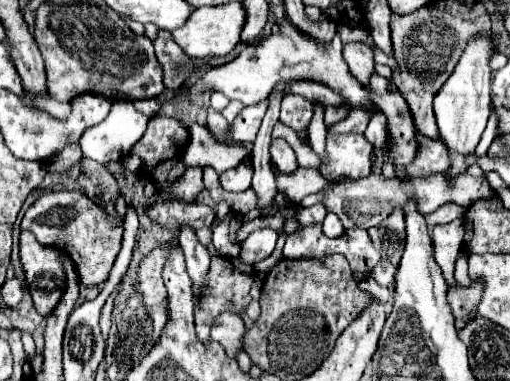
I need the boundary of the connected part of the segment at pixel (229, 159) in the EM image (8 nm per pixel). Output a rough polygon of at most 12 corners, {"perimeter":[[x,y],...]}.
{"perimeter":[[190,125],[186,159],[168,174],[173,183],[190,166],[218,173],[240,165],[250,151],[218,143],[206,125]]}

